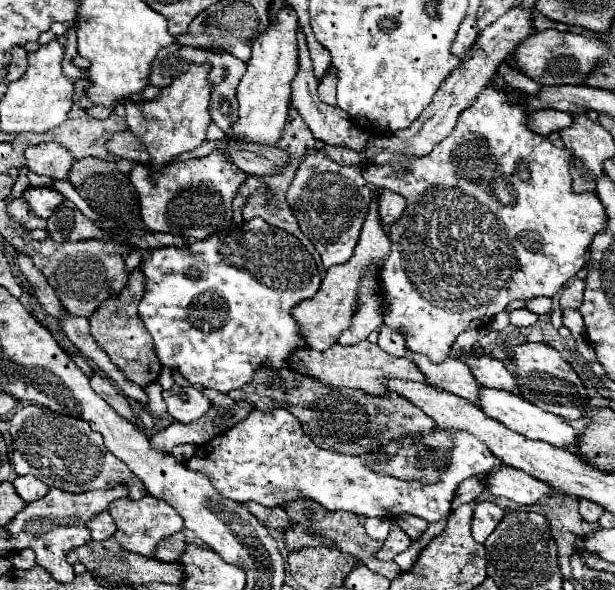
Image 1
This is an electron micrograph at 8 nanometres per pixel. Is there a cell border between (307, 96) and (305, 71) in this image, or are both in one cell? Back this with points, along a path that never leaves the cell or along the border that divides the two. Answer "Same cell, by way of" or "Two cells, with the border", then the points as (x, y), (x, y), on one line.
Same cell, by way of (303, 93)

